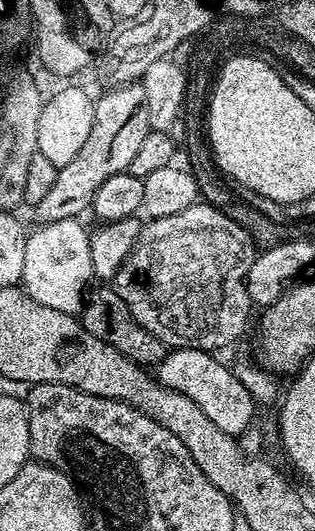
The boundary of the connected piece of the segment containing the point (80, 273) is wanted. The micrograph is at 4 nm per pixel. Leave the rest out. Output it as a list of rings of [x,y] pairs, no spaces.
[[[79,218],[57,220],[56,223],[36,225],[27,235],[25,244],[25,268],[23,269],[22,289],[28,296],[53,308],[57,312],[82,315],[85,305],[83,289],[87,281],[92,281],[91,273],[91,234],[82,226]]]

